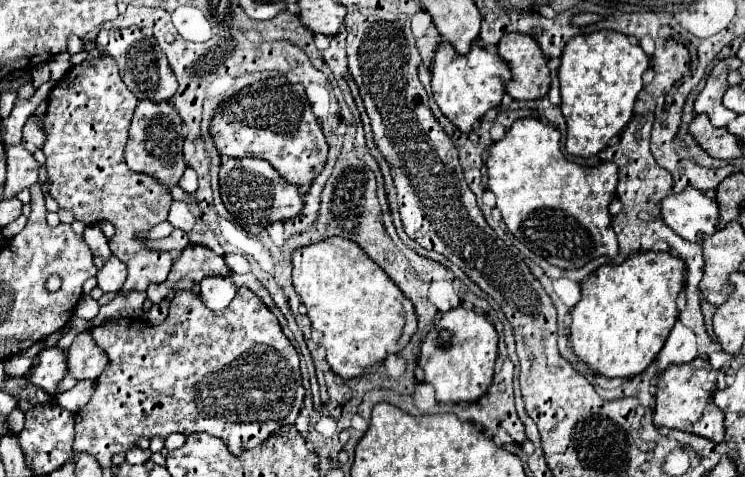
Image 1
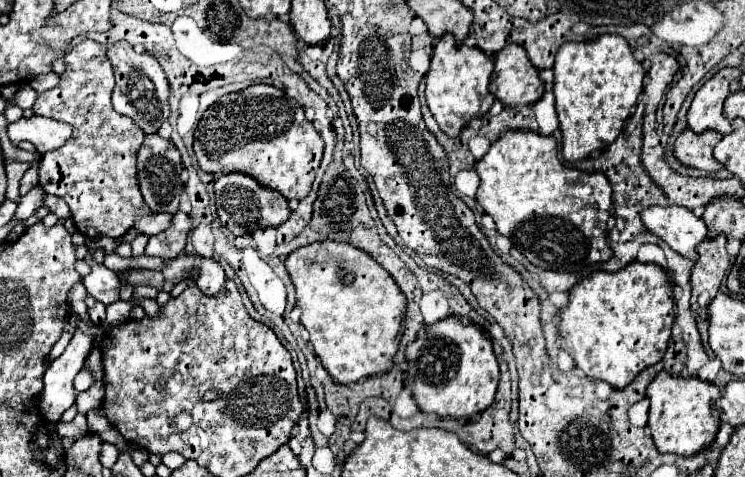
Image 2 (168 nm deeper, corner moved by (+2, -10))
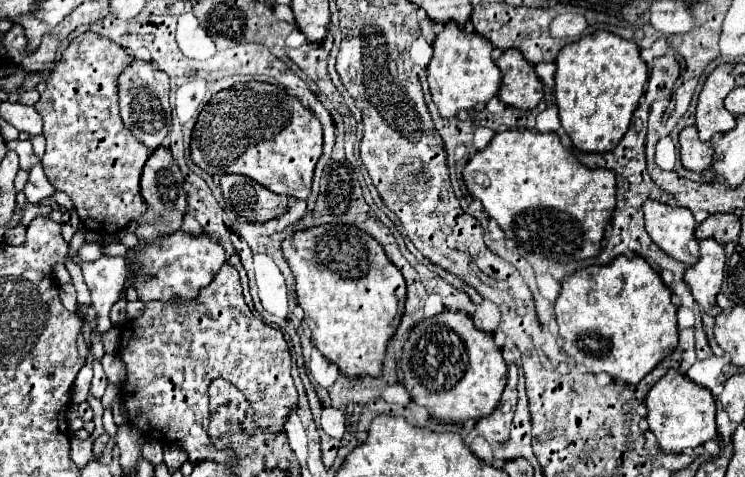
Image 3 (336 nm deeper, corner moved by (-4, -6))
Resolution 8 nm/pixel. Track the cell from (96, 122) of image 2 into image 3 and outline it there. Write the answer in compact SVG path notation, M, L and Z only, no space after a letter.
M86 32L70 42L46 80L46 90L34 104L44 122L46 152L42 168L50 184L66 192L82 220L96 234L116 234L144 214L140 176L150 152L132 138L118 114L118 76L132 56L108 38Z

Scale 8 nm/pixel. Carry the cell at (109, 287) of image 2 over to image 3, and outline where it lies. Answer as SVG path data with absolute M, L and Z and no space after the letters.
M100 256L94 262L82 262L84 282L90 288L92 304L98 312L98 332L112 327L108 312L120 298L120 290L128 278L128 266L124 256Z

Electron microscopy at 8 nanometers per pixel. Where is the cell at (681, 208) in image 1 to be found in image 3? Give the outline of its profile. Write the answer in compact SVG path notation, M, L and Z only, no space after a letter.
M646 200L642 204L642 212L646 232L660 250L688 266L698 262L698 240L694 238L696 222L690 210Z

